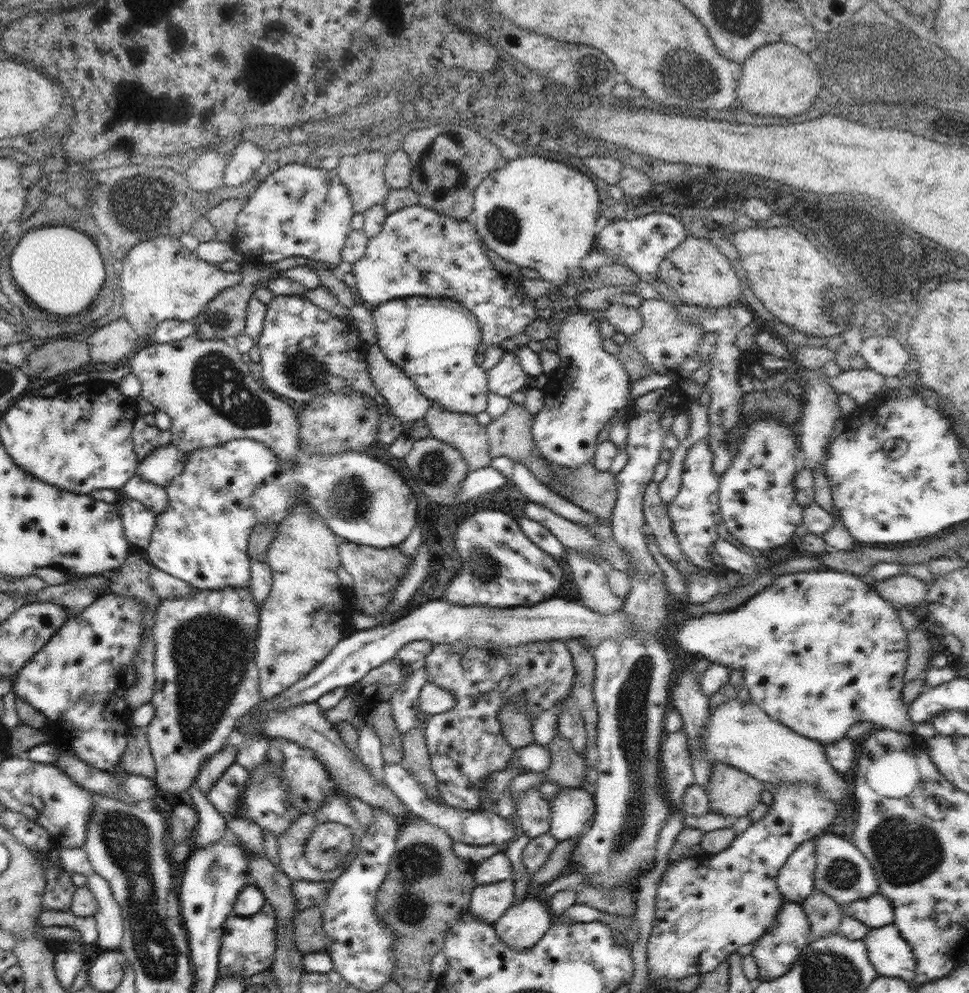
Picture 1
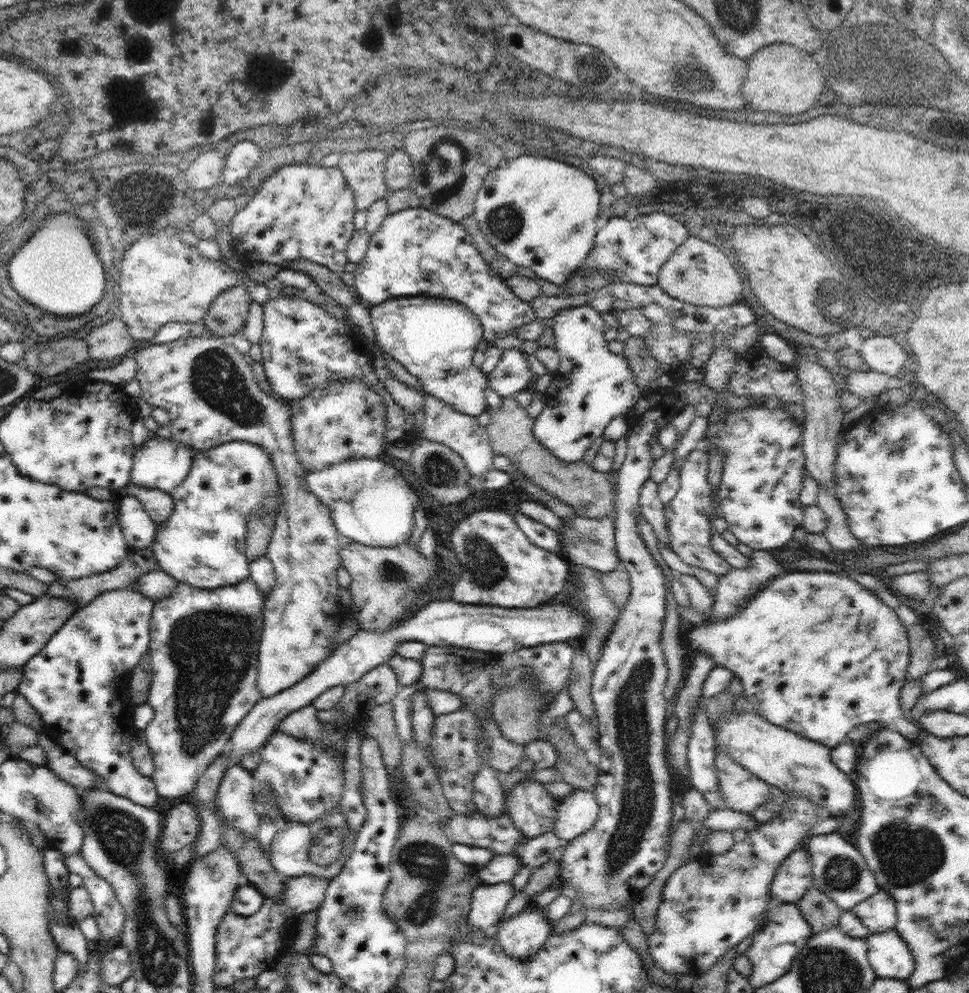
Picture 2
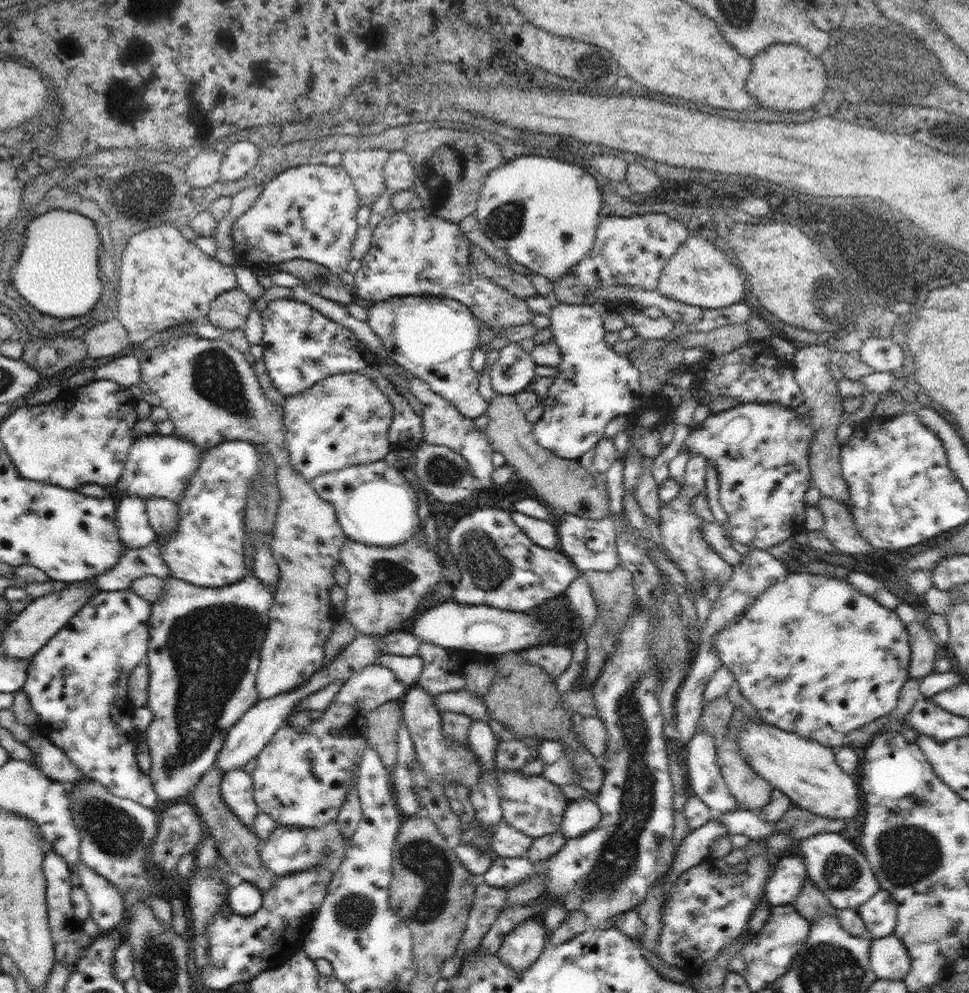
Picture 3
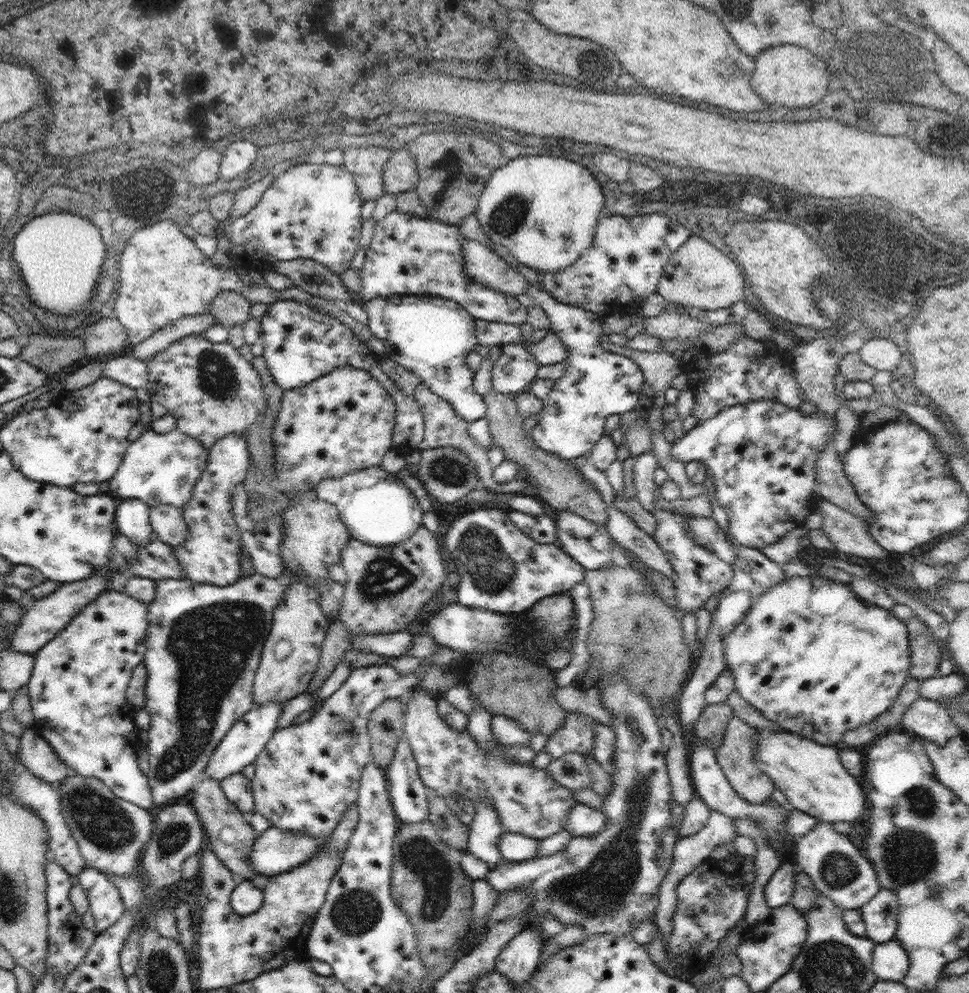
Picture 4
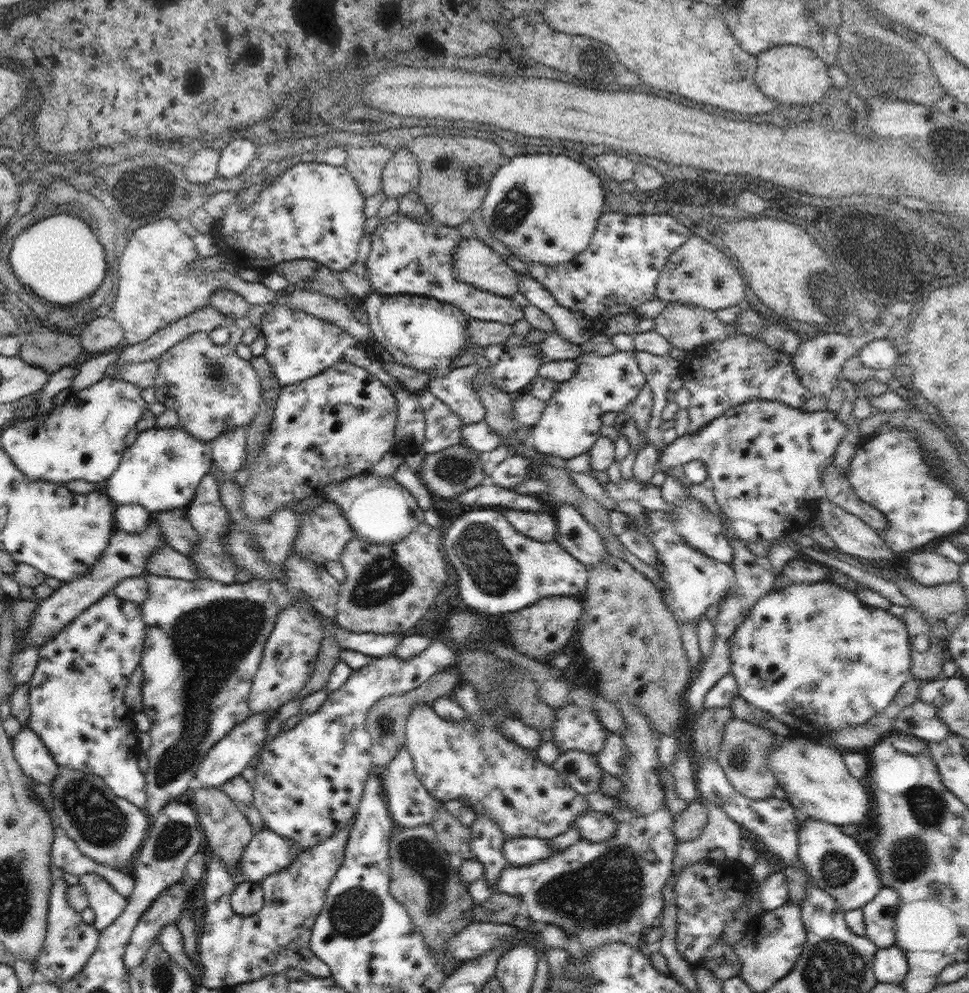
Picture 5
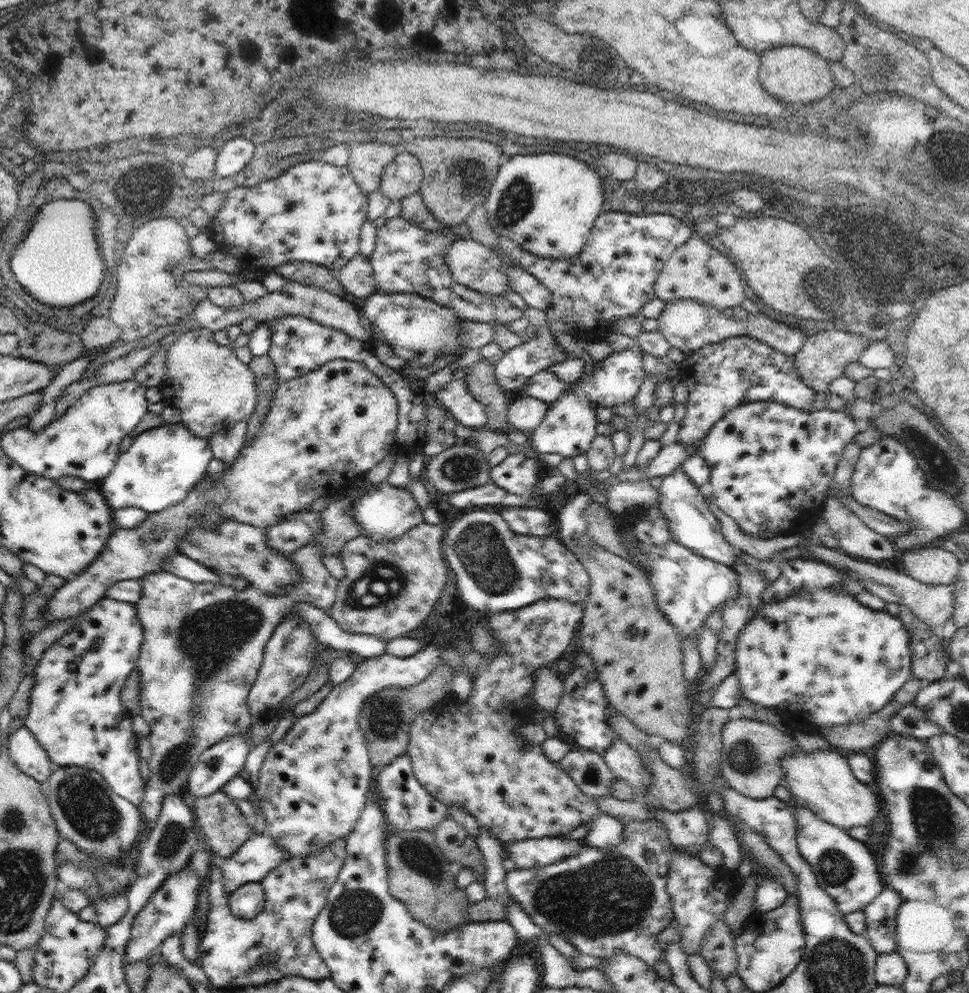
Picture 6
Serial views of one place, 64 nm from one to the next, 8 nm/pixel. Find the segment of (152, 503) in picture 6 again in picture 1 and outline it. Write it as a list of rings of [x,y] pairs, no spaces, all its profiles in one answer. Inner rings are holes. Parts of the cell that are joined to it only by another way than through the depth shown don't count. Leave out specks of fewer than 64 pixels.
[[[172,442],[156,446],[156,451],[150,450],[147,458],[138,462],[136,473],[149,482],[165,488],[174,477],[184,471],[186,457],[189,457],[189,454],[180,452],[178,446],[174,446]]]

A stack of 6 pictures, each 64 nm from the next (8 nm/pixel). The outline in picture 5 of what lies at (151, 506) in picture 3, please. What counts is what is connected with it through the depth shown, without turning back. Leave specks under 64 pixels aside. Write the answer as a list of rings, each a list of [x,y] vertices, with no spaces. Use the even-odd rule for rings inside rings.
[[[164,509],[154,513],[152,517],[160,524],[162,536],[166,536],[166,544],[186,556],[194,555],[196,545],[202,541],[196,528],[190,524],[182,509]]]

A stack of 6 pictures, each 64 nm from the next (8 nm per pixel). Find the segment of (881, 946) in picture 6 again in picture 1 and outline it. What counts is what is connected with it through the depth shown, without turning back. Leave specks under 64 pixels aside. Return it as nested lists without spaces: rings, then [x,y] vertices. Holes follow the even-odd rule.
[[[880,892],[874,893],[868,898],[854,900],[848,905],[840,906],[840,913],[860,920],[870,929],[892,924],[895,917],[892,902]]]

